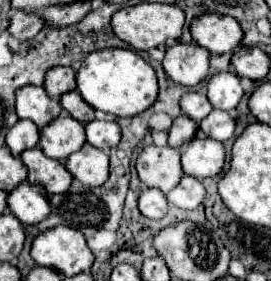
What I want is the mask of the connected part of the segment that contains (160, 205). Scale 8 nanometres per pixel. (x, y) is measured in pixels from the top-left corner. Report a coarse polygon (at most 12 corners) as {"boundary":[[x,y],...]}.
{"boundary":[[145,188],[139,210],[151,220],[167,214],[163,192]]}

